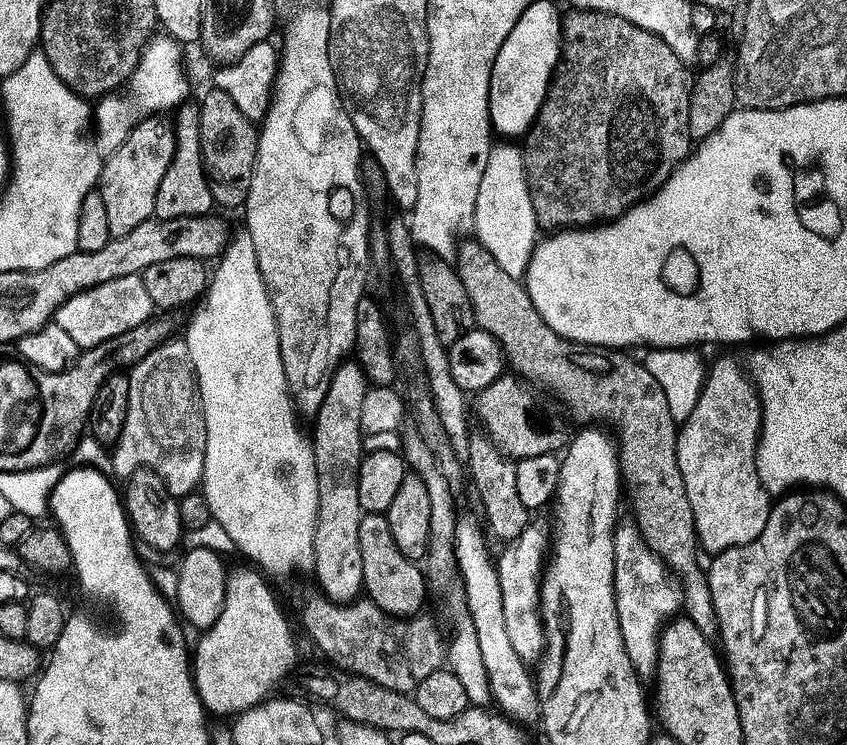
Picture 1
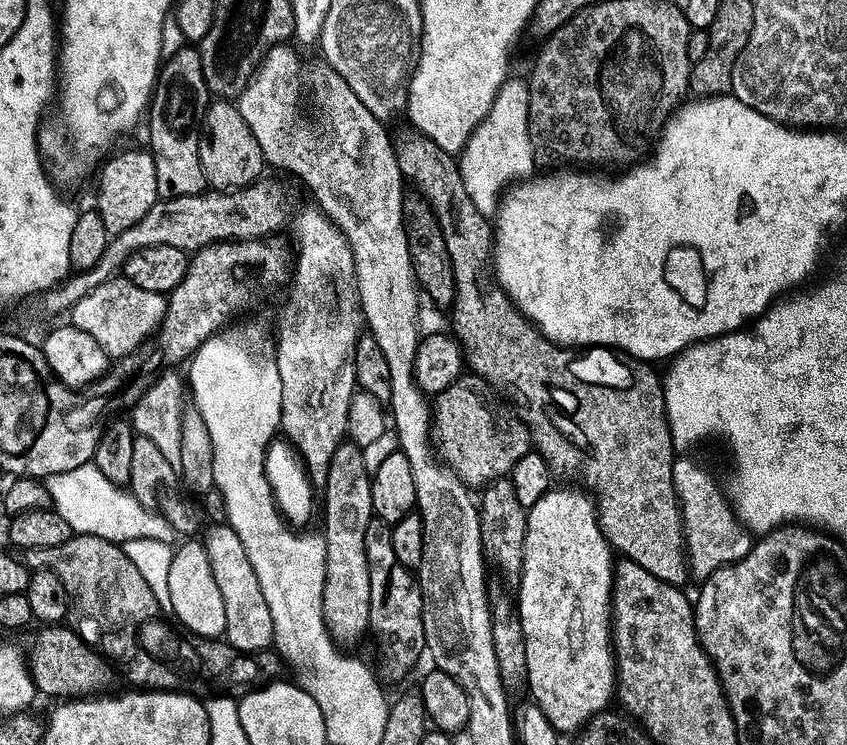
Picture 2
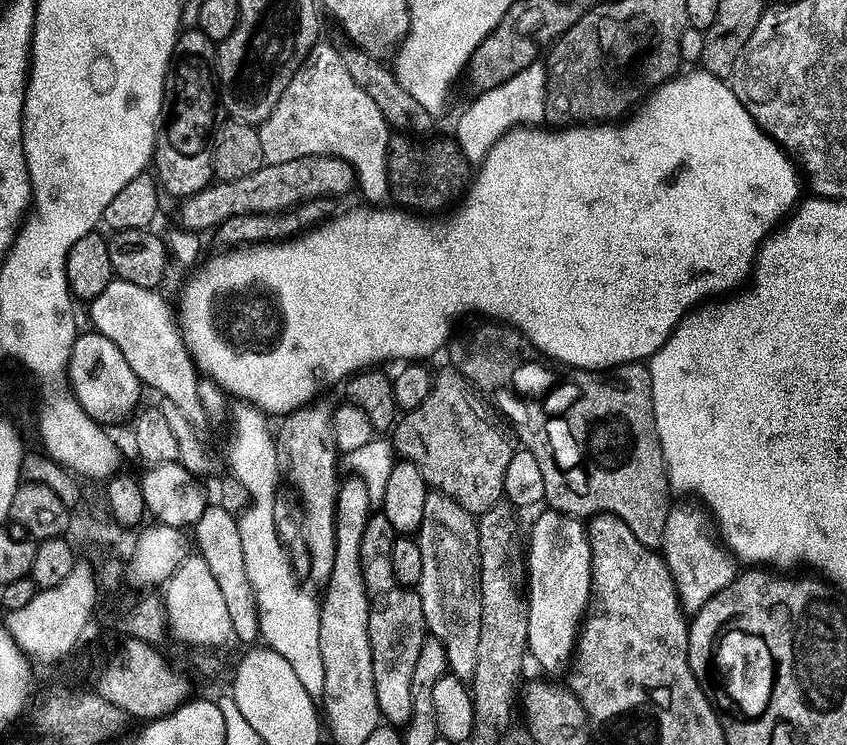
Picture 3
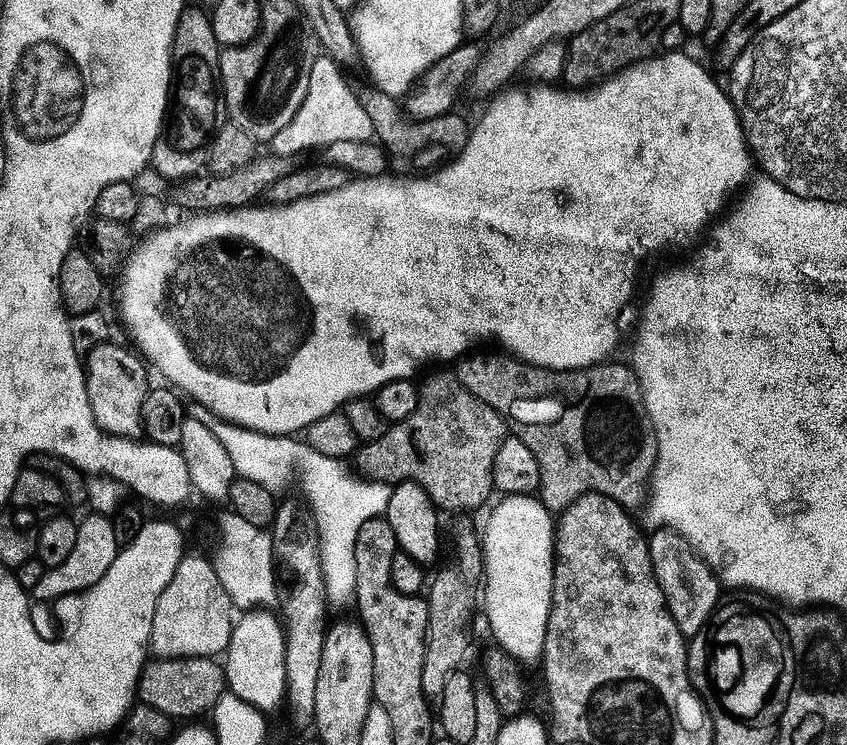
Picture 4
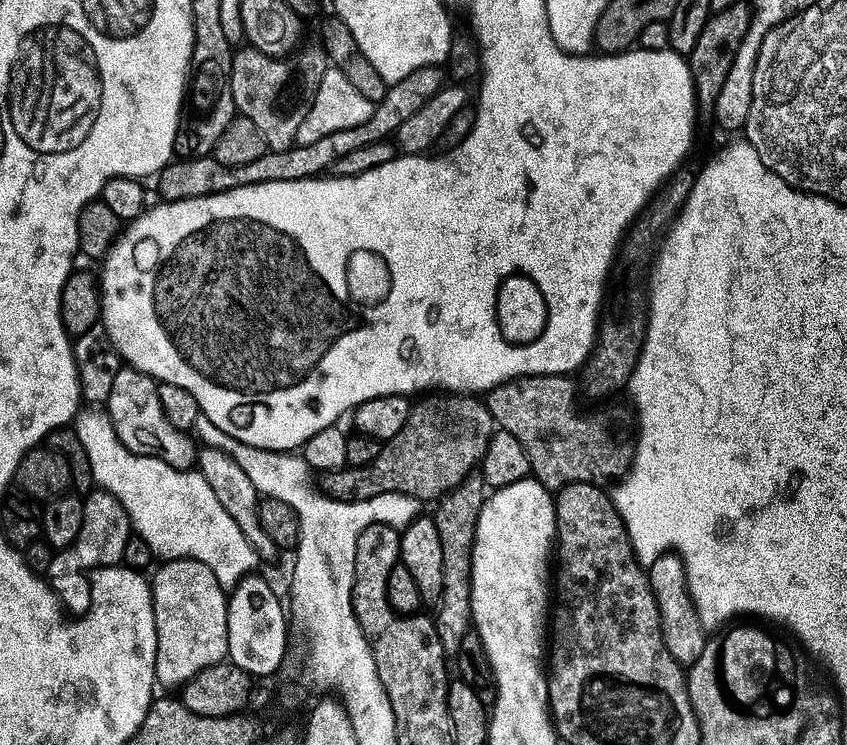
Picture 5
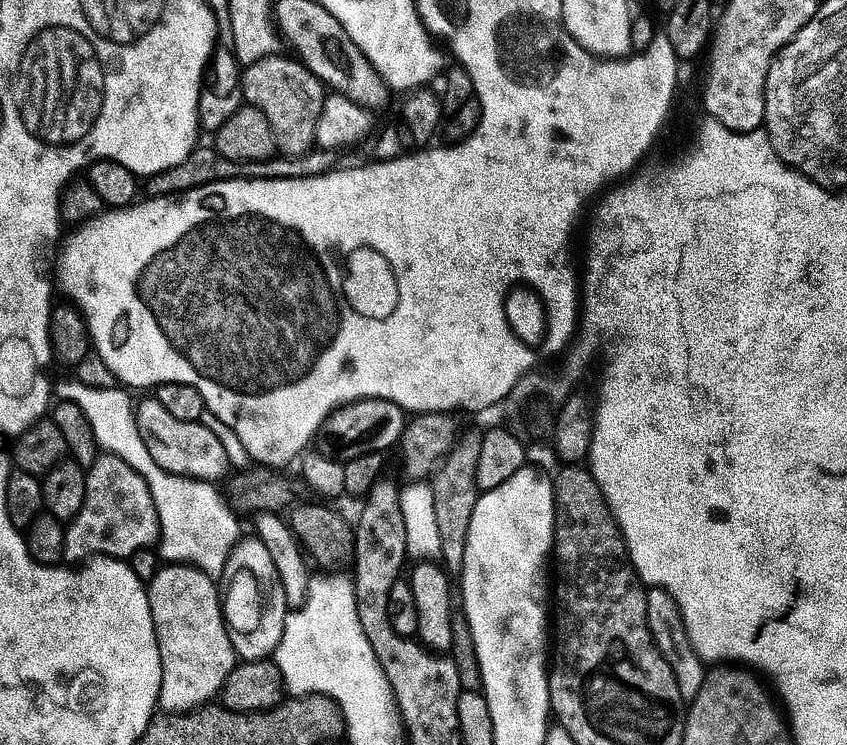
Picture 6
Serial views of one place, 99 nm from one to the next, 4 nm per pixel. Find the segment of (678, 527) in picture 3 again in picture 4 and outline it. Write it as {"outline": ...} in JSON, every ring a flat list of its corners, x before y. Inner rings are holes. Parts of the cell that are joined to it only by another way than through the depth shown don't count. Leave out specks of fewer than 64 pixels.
{"outline":[[675,530,653,532,656,533,650,536,652,565,658,582,666,594,668,609,672,614,672,623,678,626,678,630,684,637,697,636,707,628,713,612,721,603,722,581,713,568,704,561,704,557,679,532]]}

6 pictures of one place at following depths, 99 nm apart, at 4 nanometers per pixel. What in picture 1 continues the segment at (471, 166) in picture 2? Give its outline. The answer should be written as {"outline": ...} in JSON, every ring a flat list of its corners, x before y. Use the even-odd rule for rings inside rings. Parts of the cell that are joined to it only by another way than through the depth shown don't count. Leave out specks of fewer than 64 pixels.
{"outline":[[493,147,482,178,482,190,478,190,475,239,506,275,520,278,527,273,532,251,538,243,536,232,538,225,534,202,530,198,528,171,524,168,524,152,516,148]]}

